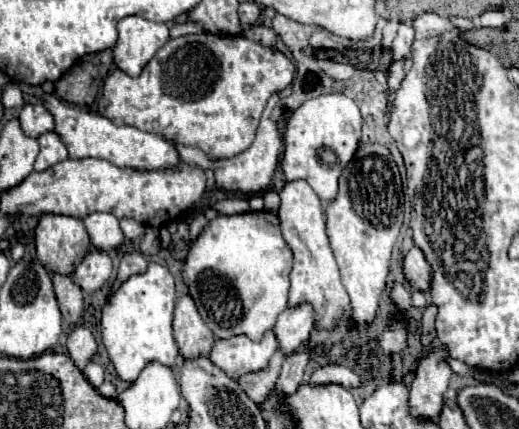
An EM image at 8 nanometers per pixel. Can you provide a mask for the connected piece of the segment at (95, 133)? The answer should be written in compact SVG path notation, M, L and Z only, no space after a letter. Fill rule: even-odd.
M16 82L22 92L34 94L36 98L44 100L44 106L52 112L56 120L58 134L62 136L62 142L66 142L70 158L102 158L108 160L120 168L134 168L134 170L164 170L164 168L174 168L180 164L180 156L176 146L162 134L152 134L152 132L142 132L134 126L118 126L106 116L94 114L90 110L82 108L72 108L66 106L60 98L54 94L46 94L42 86L32 86L26 82Z

